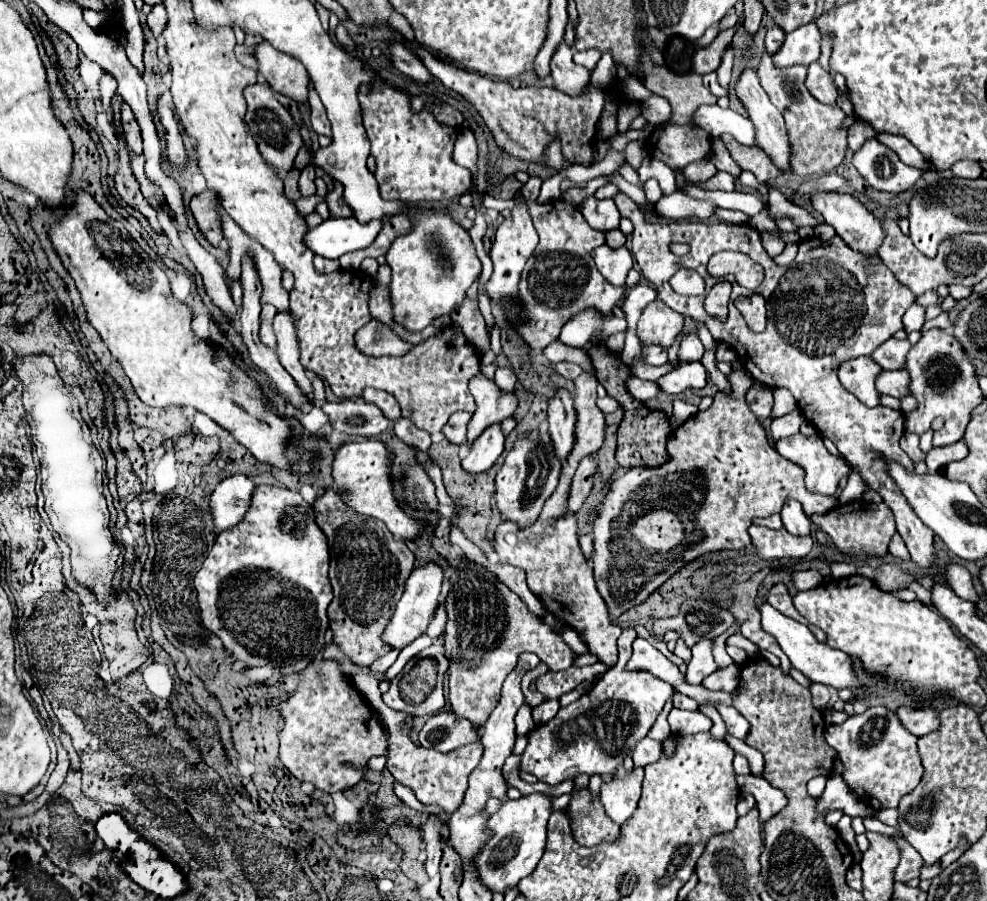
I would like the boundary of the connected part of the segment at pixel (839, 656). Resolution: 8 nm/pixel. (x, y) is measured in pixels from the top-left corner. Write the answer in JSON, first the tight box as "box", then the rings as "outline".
{"box":[758,602,860,688],"outline":[[[768,602],[758,604],[758,612],[760,612],[762,630],[776,638],[778,646],[782,648],[782,652],[790,658],[790,664],[796,670],[800,670],[808,680],[820,682],[820,684],[826,684],[826,686],[832,686],[832,688],[854,688],[854,686],[860,686],[860,678],[852,672],[852,660],[850,660],[848,654],[818,642],[814,638],[814,634],[808,630],[808,626],[784,616],[784,614],[780,614]]]}

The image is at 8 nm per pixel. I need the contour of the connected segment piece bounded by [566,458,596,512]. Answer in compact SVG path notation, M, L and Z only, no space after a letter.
M582 458L574 476L572 476L572 484L570 484L570 496L568 496L568 512L576 512L580 510L584 498L588 496L590 488L592 488L592 476L596 472L596 466L592 462L592 458Z

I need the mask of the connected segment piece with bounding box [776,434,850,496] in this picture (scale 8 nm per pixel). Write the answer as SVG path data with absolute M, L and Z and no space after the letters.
M794 434L776 442L776 450L806 472L806 490L814 494L832 496L838 490L840 480L850 476L850 466L840 456L832 454L820 436Z

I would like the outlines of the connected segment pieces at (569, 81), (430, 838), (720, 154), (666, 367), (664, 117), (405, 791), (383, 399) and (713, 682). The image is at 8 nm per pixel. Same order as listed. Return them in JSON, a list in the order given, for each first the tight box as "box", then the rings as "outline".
[{"box":[550,42,590,94],"outline":[[[562,42],[562,48],[558,48],[558,52],[554,52],[554,56],[550,60],[550,68],[552,68],[554,86],[566,94],[580,94],[582,88],[588,86],[590,70],[574,64],[572,50],[566,42]]]},{"box":[422,812,442,876],"outline":[[[430,812],[430,822],[426,824],[426,828],[422,830],[422,842],[424,842],[424,852],[426,852],[426,872],[428,876],[436,876],[438,874],[438,864],[440,864],[440,856],[442,856],[442,836],[440,826],[442,826],[442,818],[434,812]]]},{"box":[710,140,740,176],"outline":[[[714,140],[712,144],[712,154],[710,154],[710,160],[712,164],[718,168],[718,170],[724,170],[724,172],[730,172],[734,176],[740,174],[740,166],[730,158],[728,150],[724,148],[724,144],[720,140]]]},{"box":[630,360,674,381],"outline":[[[637,360],[637,363],[634,366],[630,367],[631,374],[634,376],[643,379],[643,380],[652,380],[655,381],[661,376],[668,374],[674,370],[674,364],[672,362],[666,362],[666,364],[655,367],[650,366],[642,360]]]},{"box":[642,96,670,124],"outline":[[[652,96],[642,104],[642,114],[648,122],[654,124],[664,124],[670,118],[670,104],[662,96]]]},{"box":[394,782,426,812],"outline":[[[394,782],[394,792],[396,792],[396,796],[398,796],[406,806],[410,806],[412,810],[416,810],[416,812],[426,812],[426,806],[414,796],[414,790],[412,790],[412,788],[406,788],[404,784]]]},{"box":[362,388,400,422],"outline":[[[366,388],[364,394],[362,394],[362,398],[364,398],[366,402],[370,402],[370,404],[376,404],[390,422],[396,422],[396,420],[400,418],[400,406],[398,406],[398,402],[394,400],[394,396],[386,394],[386,392],[382,392],[382,390]]]},{"box":[702,663,739,692],"outline":[[[734,663],[704,678],[702,684],[704,684],[704,688],[714,690],[714,692],[722,692],[722,690],[732,692],[738,686],[739,678],[739,672]]]}]

